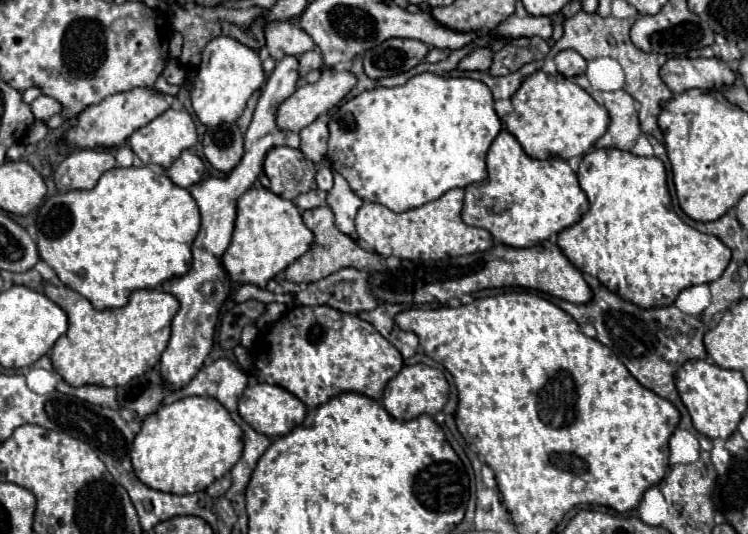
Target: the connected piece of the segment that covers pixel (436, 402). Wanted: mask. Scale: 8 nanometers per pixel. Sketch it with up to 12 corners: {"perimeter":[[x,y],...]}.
{"perimeter":[[403,366],[383,406],[399,420],[435,416],[449,396],[441,370]]}

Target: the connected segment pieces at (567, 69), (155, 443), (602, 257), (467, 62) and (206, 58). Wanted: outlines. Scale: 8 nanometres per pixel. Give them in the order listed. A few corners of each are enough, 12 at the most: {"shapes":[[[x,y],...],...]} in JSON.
{"shapes":[[[575,50],[555,56],[557,70],[565,78],[581,76],[587,60]],[[215,398],[143,420],[137,478],[203,492],[241,458],[243,432]],[[583,156],[591,208],[557,244],[641,308],[731,250],[671,208],[659,158]],[[475,48],[457,64],[457,70],[489,70],[493,52]],[[213,38],[193,80],[207,128],[235,122],[265,82],[261,58]]]}

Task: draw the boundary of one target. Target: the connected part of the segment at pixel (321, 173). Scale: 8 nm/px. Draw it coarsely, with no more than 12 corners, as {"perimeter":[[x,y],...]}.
{"perimeter":[[325,164],[317,168],[315,182],[319,190],[333,186],[333,172]]}

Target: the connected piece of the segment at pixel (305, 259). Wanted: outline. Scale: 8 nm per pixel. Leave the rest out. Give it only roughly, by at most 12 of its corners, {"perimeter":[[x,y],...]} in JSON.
{"perimeter":[[329,206],[303,212],[315,242],[287,266],[289,282],[341,268],[383,272],[379,254],[335,228]]}

